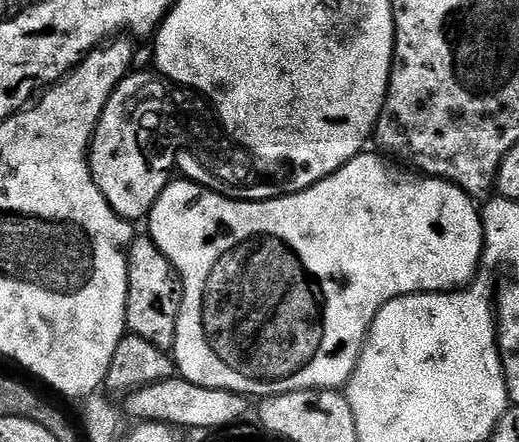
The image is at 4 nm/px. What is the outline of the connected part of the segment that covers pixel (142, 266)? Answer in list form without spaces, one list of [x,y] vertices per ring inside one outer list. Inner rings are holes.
[[[150,236],[142,237],[132,237],[131,246],[127,249],[127,328],[130,333],[149,340],[149,344],[171,352],[175,348],[183,288],[176,270],[161,248],[153,244]]]

